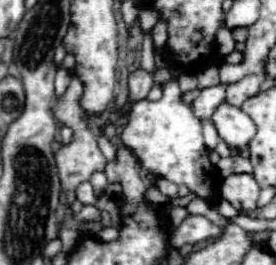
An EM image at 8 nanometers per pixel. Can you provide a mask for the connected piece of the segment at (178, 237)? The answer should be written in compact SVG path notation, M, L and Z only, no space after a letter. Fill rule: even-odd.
M191 215L187 217L171 235L171 245L177 249L185 243L199 243L199 241L207 241L207 239L217 239L225 233L225 227L219 227L215 223L211 223L207 217L203 215Z

